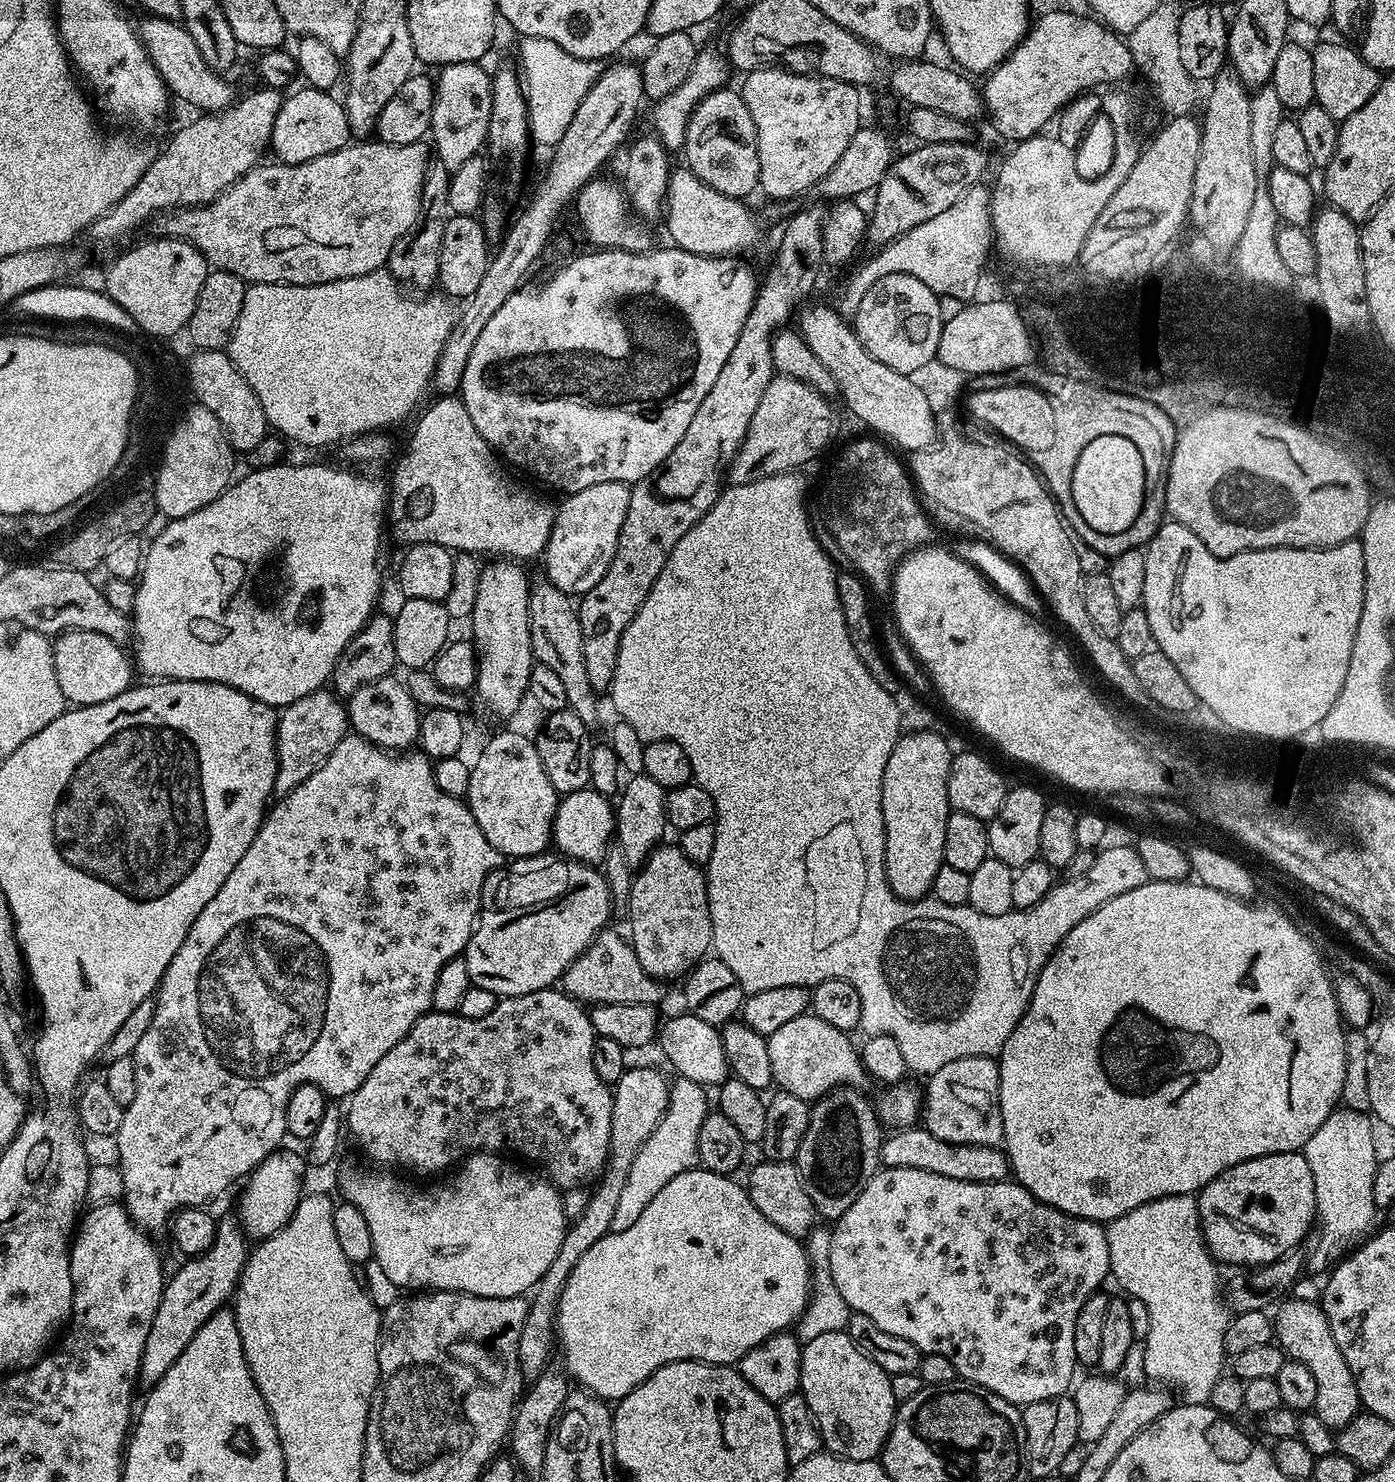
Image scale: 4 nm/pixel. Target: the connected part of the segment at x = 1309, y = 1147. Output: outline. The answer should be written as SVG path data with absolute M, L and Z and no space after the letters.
M1340 1106L1330 1114L1330 1118L1326 1118L1326 1122L1322 1122L1322 1126L1318 1126L1318 1130L1314 1130L1314 1134L1310 1134L1303 1146L1306 1166L1310 1166L1310 1178L1314 1178L1318 1228L1320 1224L1320 1241L1317 1242L1316 1249L1312 1253L1309 1251L1306 1256L1306 1268L1309 1273L1327 1273L1337 1263L1338 1256L1335 1256L1335 1252L1345 1253L1350 1242L1367 1237L1370 1232L1368 1227L1376 1220L1378 1209L1374 1202L1374 1174L1378 1155L1376 1156L1376 1132L1372 1129L1372 1124L1374 1125L1374 1120L1368 1112Z

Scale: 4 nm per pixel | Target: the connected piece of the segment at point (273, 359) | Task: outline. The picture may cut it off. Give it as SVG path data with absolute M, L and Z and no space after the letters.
M381 270L378 272L371 272L370 274L362 274L361 276L355 276L354 278L342 278L341 280L335 280L334 282L326 282L325 284L248 284L244 289L244 297L242 298L242 314L238 314L238 322L234 326L232 331L232 336L228 339L228 347L226 349L228 357L234 362L234 366L242 374L242 378L246 378L246 382L250 382L250 390L254 390L254 394L258 394L258 402L262 402L262 410L266 414L269 425L280 436L284 438L285 441L291 442L293 440L296 444L305 444L308 448L324 448L327 444L336 444L341 440L341 442L347 442L357 436L367 436L369 434L380 434L385 430L384 428L392 428L395 424L400 424L416 407L420 404L420 399L427 394L428 388L433 387L434 377L436 374L436 367L438 366L438 358L442 354L442 346L446 346L446 338L450 338L452 333L452 326L454 323L454 311L447 299L443 295L435 294L436 296L428 296L432 294L424 294L424 296L419 300L405 285L401 284L391 272L387 270Z

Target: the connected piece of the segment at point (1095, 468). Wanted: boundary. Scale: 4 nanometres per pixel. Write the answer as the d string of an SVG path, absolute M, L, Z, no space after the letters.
M1131 435L1098 437L1082 450L1074 466L1073 496L1086 526L1096 524L1104 532L1116 532L1116 528L1132 524L1142 510L1144 495L1142 454Z

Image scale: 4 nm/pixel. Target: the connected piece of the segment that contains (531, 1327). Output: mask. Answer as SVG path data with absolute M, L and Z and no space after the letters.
M625 1067L622 1078L612 1088L612 1121L610 1122L610 1146L608 1148L608 1162L599 1177L596 1189L591 1189L589 1202L582 1214L567 1225L567 1232L562 1238L558 1254L554 1262L550 1262L550 1270L542 1274L540 1283L534 1289L526 1314L526 1322L518 1338L518 1358L520 1359L520 1373L525 1381L532 1382L545 1370L548 1354L554 1350L554 1317L556 1315L556 1300L566 1286L566 1278L574 1266L578 1266L578 1258L594 1246L603 1236L612 1231L610 1226L614 1218L614 1209L618 1206L618 1197L622 1195L622 1186L626 1186L626 1178L630 1174L630 1166L640 1147L650 1138L650 1134L662 1122L668 1109L668 1094L670 1091L669 1077L664 1077L656 1068Z

